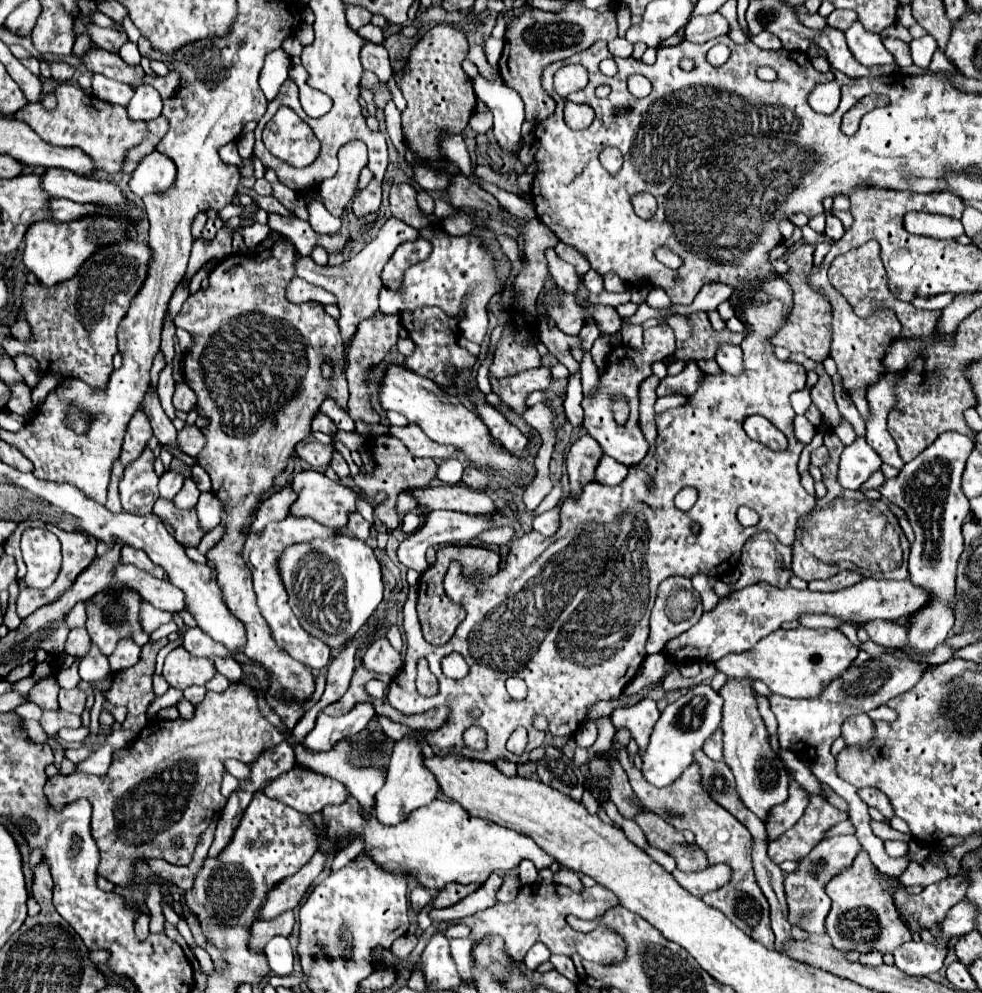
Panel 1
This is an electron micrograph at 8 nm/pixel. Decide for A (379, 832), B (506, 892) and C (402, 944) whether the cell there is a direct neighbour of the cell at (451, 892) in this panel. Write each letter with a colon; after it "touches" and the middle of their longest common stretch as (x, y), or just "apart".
A: touches (456, 882)
B: apart
C: apart

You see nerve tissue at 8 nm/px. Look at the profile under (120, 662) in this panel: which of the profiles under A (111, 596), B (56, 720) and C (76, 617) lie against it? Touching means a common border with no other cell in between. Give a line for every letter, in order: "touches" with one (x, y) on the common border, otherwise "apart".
A: touches (122, 641)
B: apart
C: apart

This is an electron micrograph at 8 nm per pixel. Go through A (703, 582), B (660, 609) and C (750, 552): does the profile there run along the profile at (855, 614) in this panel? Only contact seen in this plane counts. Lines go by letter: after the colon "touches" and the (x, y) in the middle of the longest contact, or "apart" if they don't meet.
A: touches (713, 606)
B: touches (683, 632)
C: touches (768, 584)

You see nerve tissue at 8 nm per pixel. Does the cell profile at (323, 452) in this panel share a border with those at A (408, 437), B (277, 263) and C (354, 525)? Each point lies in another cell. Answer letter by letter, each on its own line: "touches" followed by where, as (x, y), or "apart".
A: apart
B: touches (299, 442)
C: apart

